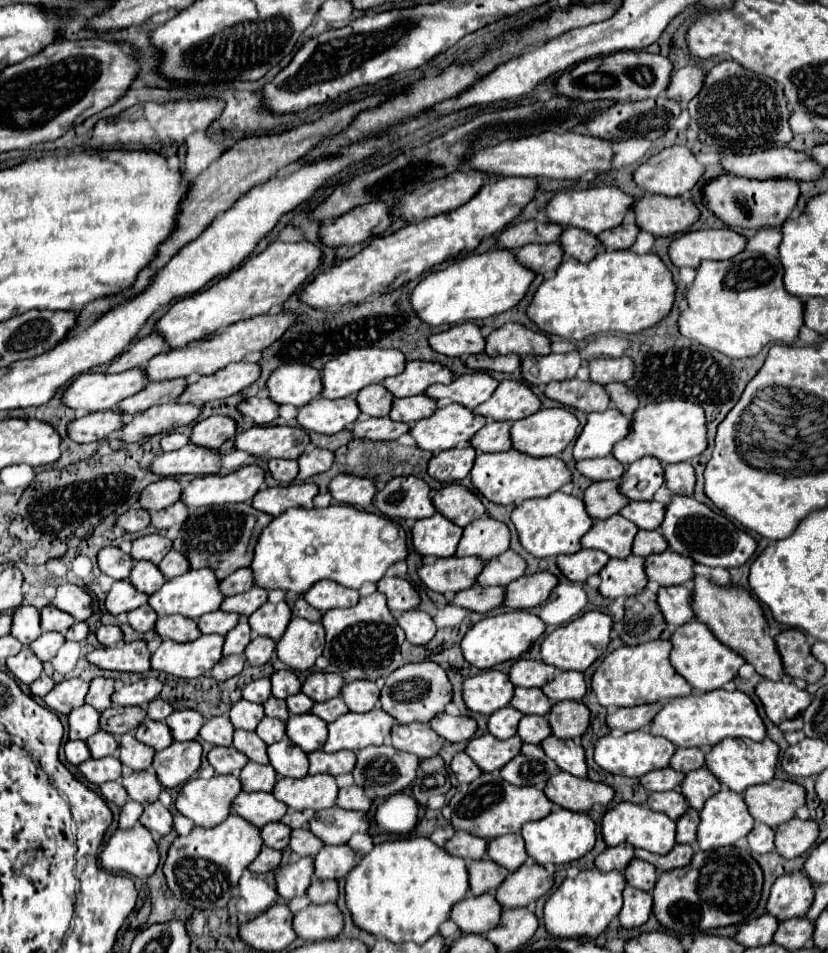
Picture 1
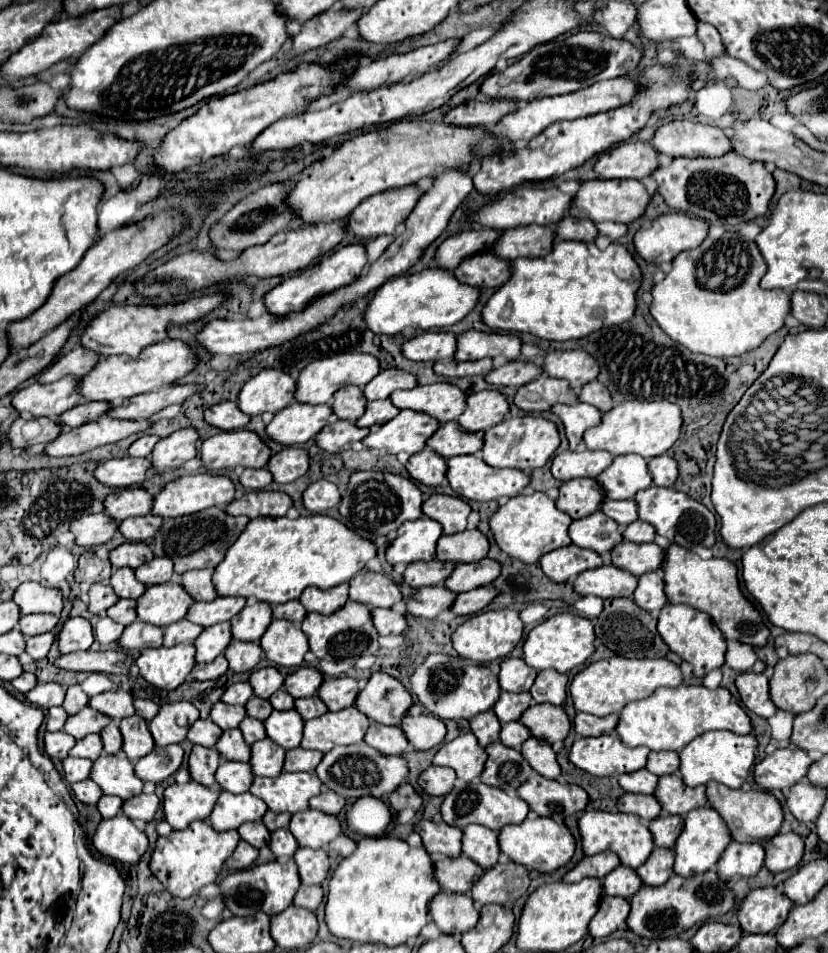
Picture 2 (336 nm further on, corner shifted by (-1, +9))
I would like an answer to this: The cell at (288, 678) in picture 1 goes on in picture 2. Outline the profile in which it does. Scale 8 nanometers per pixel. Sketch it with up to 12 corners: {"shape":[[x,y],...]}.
{"shape":[[274,666],[254,670],[254,696],[270,698],[284,684]]}

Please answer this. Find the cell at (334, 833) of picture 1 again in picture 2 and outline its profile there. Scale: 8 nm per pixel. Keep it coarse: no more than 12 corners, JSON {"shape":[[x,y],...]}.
{"shape":[[318,810],[296,812],[290,832],[298,846],[326,848],[342,828]]}

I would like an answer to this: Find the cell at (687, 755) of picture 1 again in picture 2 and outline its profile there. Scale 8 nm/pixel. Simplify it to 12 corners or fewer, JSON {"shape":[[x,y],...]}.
{"shape":[[650,752],[646,768],[656,776],[678,772],[678,754]]}

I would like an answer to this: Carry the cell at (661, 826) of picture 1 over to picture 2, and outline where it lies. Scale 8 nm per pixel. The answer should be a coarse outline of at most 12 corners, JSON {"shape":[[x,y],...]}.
{"shape":[[584,812],[586,856],[610,850],[636,870],[652,854],[648,822],[634,814]]}

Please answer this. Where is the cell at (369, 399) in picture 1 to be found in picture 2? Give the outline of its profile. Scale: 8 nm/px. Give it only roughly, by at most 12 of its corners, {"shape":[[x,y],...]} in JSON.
{"shape":[[360,388],[336,390],[332,412],[340,420],[358,420],[366,410]]}

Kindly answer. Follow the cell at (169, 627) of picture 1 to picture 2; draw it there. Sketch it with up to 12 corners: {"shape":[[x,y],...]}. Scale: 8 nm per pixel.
{"shape":[[136,620],[124,628],[124,650],[160,648],[164,630]]}

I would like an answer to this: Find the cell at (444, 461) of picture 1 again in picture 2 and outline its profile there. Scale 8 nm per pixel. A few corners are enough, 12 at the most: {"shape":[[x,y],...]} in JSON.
{"shape":[[424,448],[408,458],[412,480],[436,488],[446,460]]}

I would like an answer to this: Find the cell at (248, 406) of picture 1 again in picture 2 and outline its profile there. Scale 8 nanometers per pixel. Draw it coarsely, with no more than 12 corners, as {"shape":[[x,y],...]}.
{"shape":[[234,402],[204,410],[206,424],[236,430],[250,418]]}

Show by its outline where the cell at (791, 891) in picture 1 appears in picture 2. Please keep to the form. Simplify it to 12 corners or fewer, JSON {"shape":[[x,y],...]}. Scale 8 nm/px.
{"shape":[[758,888],[736,916],[744,934],[768,934],[792,902],[778,888]]}

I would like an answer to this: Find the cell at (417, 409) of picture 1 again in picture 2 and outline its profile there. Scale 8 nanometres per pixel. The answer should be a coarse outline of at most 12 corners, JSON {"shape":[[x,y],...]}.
{"shape":[[386,400],[368,402],[358,428],[382,426],[400,410]]}

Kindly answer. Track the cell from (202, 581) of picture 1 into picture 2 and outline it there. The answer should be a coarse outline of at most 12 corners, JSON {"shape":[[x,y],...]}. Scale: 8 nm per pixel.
{"shape":[[180,584],[148,586],[136,616],[154,626],[182,620],[192,598]]}

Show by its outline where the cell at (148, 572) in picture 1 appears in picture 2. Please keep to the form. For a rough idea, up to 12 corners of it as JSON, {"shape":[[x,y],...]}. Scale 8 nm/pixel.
{"shape":[[120,568],[110,576],[118,598],[138,600],[146,590],[134,570]]}

